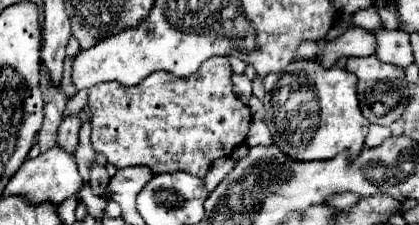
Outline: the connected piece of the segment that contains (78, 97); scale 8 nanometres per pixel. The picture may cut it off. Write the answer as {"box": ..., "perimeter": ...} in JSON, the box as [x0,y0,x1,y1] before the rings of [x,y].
{"box":[63,90,87,117],"perimeter":[[[79,90],[69,102],[63,113],[63,117],[68,115],[78,115],[87,106],[87,90]]]}

